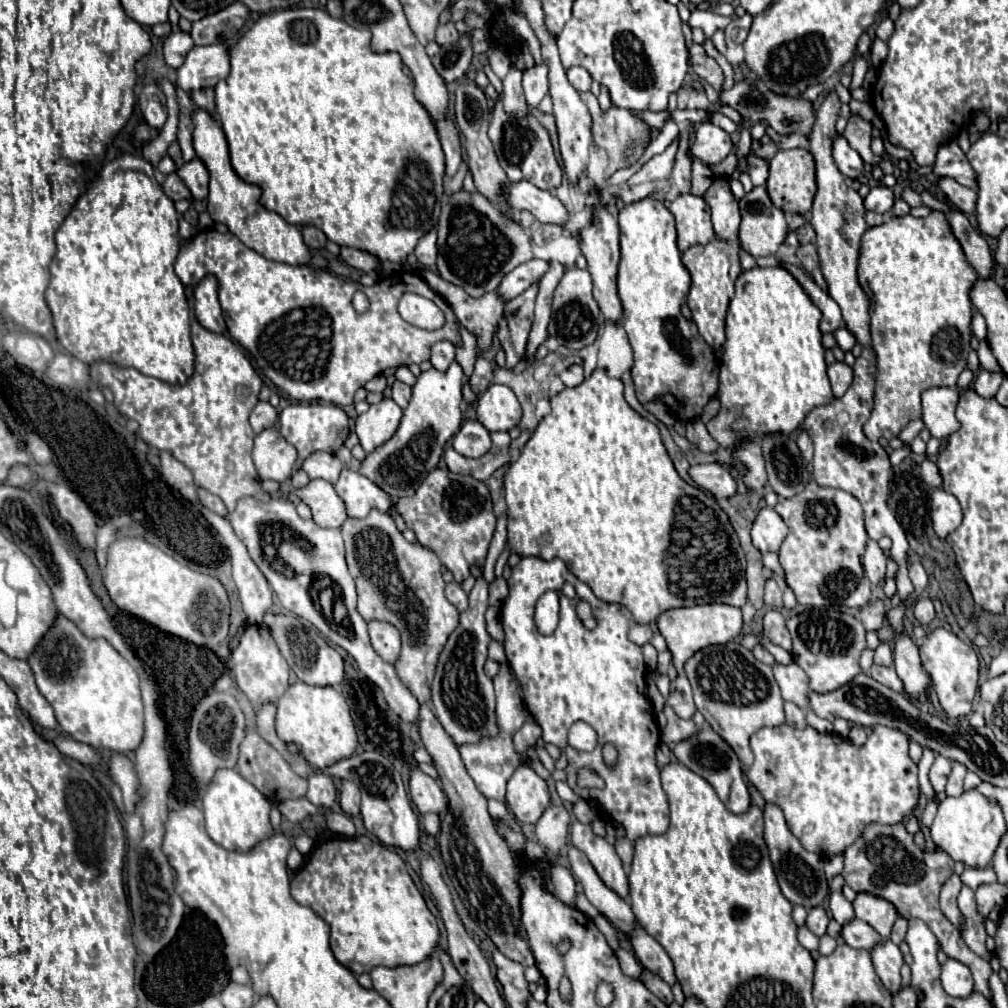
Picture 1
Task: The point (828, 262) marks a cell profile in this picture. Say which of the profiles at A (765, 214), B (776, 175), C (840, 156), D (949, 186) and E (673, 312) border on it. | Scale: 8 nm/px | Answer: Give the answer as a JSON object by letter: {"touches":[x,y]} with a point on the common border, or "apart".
{"A":"apart","B":{"touches":[815,179]},"C":{"touches":[836,163]},"D":"apart","E":"apart"}

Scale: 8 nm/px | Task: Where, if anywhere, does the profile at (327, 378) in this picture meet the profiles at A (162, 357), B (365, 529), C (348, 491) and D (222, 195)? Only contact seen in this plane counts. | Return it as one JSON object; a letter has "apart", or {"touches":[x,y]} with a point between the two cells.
{"A":{"touches":[174,269]},"B":"apart","C":"apart","D":{"touches":[260,253]}}

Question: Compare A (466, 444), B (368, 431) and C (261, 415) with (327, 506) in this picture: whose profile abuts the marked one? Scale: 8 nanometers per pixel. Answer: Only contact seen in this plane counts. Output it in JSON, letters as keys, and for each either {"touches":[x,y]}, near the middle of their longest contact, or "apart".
{"A":"apart","B":"apart","C":"apart"}

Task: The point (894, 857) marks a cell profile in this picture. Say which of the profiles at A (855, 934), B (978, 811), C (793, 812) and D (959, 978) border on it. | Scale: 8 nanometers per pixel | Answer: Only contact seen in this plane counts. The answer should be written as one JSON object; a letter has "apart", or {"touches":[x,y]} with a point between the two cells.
{"A":"apart","B":{"touches":[947,853]},"C":{"touches":[865,828]},"D":{"touches":[967,967]}}

